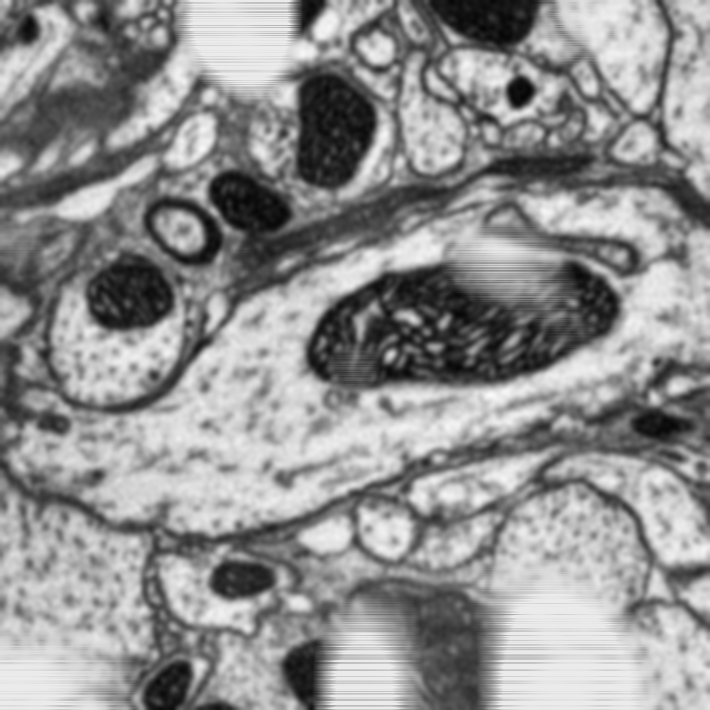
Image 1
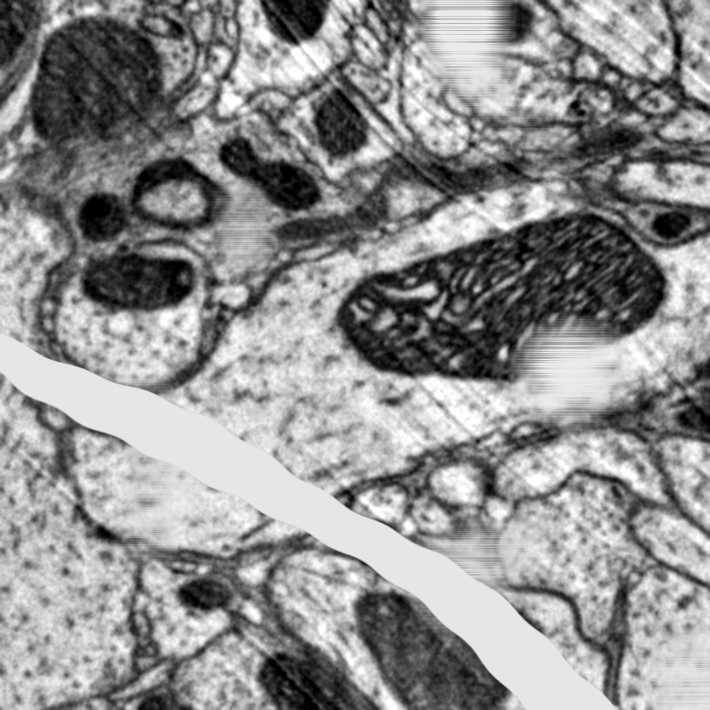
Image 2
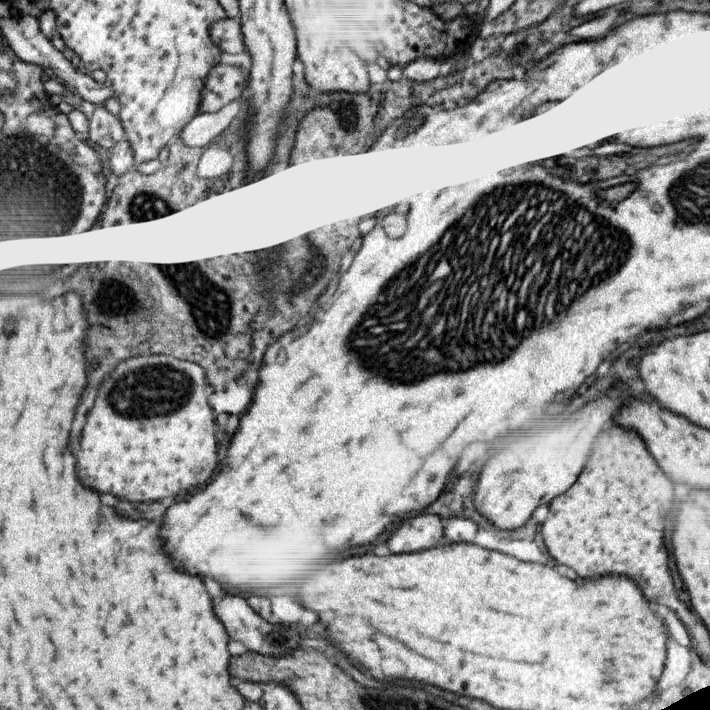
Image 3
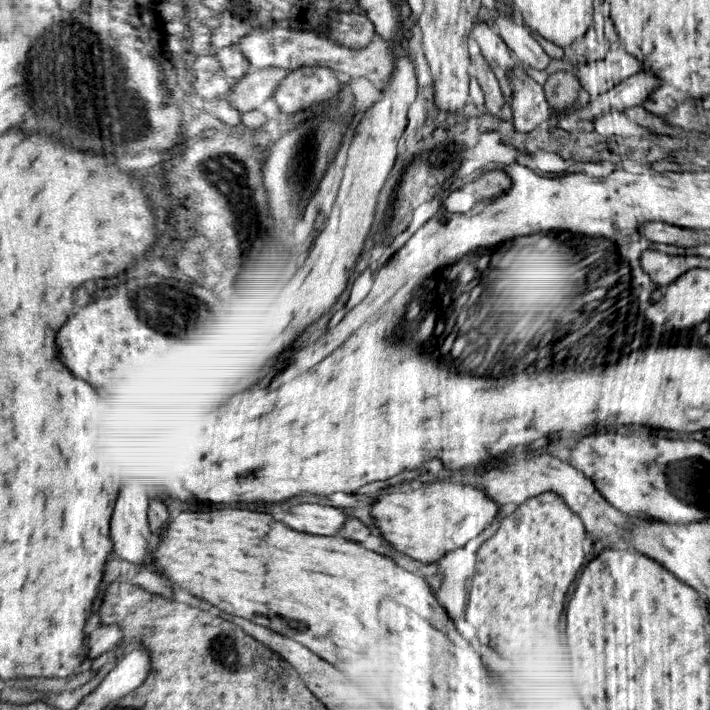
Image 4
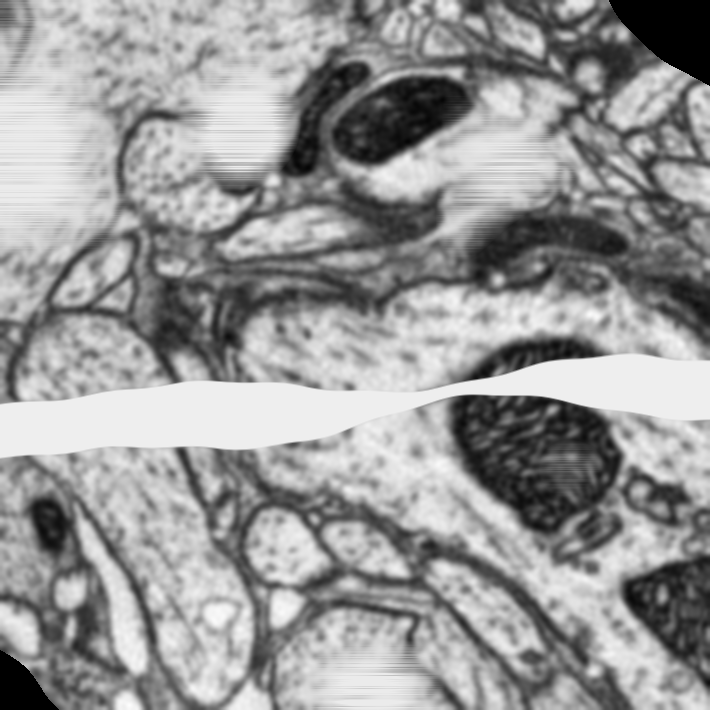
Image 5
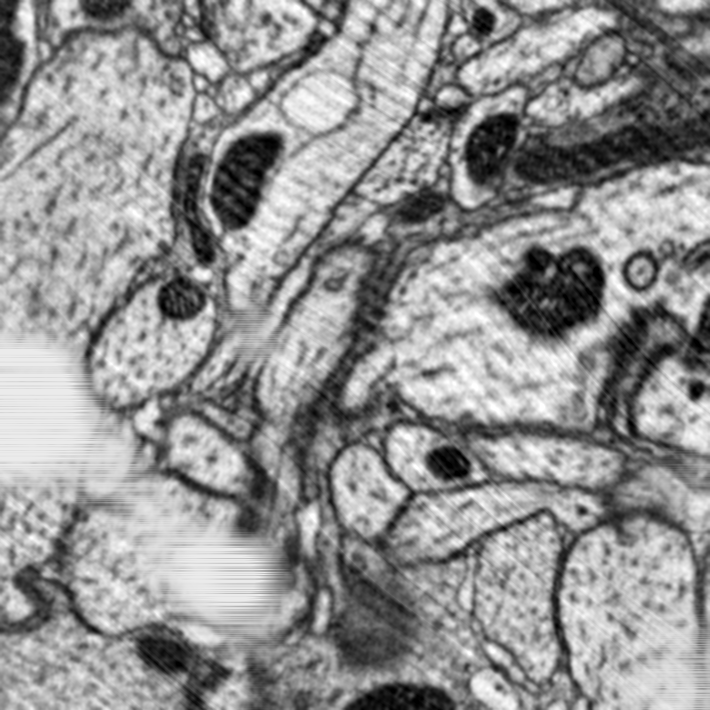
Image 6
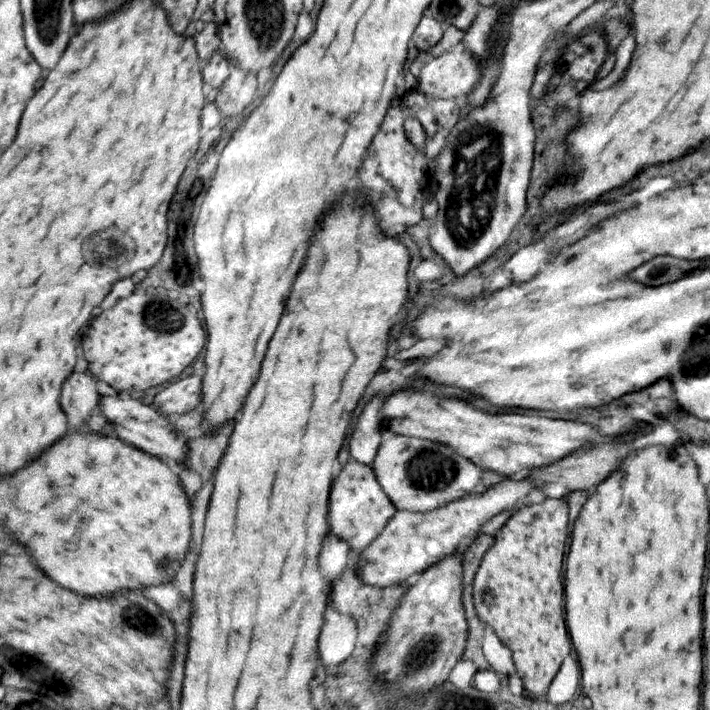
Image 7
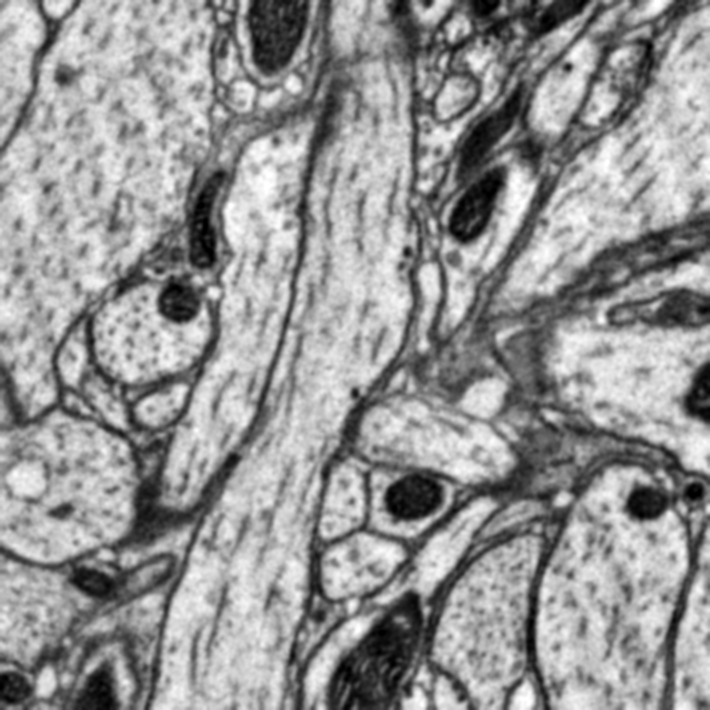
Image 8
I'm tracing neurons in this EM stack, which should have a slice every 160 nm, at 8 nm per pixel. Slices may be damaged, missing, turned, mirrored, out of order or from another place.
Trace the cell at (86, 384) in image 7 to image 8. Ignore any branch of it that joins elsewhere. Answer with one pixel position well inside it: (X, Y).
(74, 353)

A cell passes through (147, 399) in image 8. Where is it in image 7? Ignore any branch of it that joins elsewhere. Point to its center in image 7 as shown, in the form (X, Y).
(178, 399)

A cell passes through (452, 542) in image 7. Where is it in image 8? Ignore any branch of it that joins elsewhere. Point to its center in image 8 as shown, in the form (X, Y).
(357, 565)

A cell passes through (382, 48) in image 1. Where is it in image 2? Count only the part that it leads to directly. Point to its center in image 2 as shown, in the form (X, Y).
(366, 44)

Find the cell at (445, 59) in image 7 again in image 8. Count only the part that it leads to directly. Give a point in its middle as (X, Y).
(457, 93)

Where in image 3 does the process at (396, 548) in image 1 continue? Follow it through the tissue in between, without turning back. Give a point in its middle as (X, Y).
(418, 532)

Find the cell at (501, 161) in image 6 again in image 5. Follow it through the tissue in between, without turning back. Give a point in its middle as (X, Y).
(560, 146)

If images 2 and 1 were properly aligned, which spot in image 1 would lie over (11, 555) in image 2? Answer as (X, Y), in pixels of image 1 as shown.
(16, 531)

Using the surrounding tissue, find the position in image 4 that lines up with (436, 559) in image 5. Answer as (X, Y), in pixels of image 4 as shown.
(532, 446)

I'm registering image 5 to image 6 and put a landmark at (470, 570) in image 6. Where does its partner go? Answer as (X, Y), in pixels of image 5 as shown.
(297, 630)

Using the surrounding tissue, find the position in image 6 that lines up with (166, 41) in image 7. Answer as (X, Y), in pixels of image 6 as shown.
(154, 37)

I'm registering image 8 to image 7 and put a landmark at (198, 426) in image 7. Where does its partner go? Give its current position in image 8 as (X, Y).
(197, 426)

